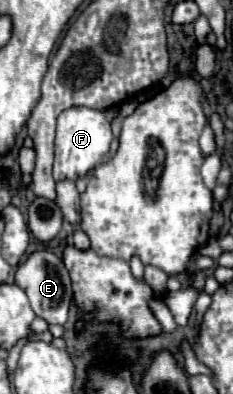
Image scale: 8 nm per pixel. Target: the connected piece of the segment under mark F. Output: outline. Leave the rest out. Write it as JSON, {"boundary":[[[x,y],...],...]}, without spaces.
{"boundary":[[[74,106],[70,110],[64,110],[58,116],[58,128],[56,128],[56,158],[54,158],[54,180],[72,180],[84,178],[92,168],[102,164],[110,154],[110,144],[114,140],[112,126],[106,120],[104,112]]]}

